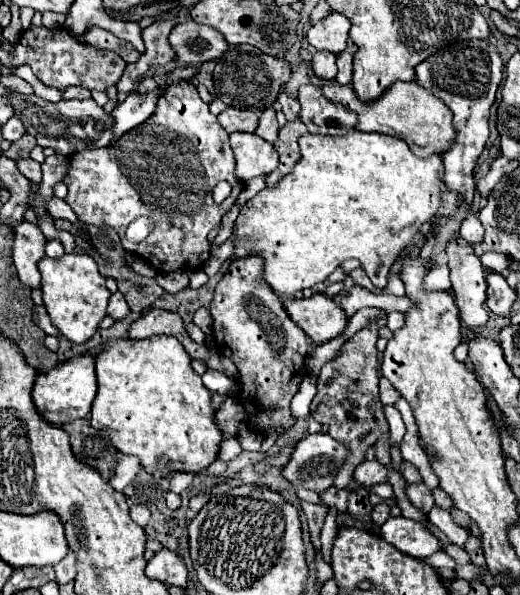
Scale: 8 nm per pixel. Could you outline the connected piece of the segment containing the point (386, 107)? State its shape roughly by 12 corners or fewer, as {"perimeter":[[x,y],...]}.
{"perimeter":[[416,82],[362,104],[352,86],[322,88],[360,116],[358,130],[402,138],[420,158],[454,142],[452,112]]}

